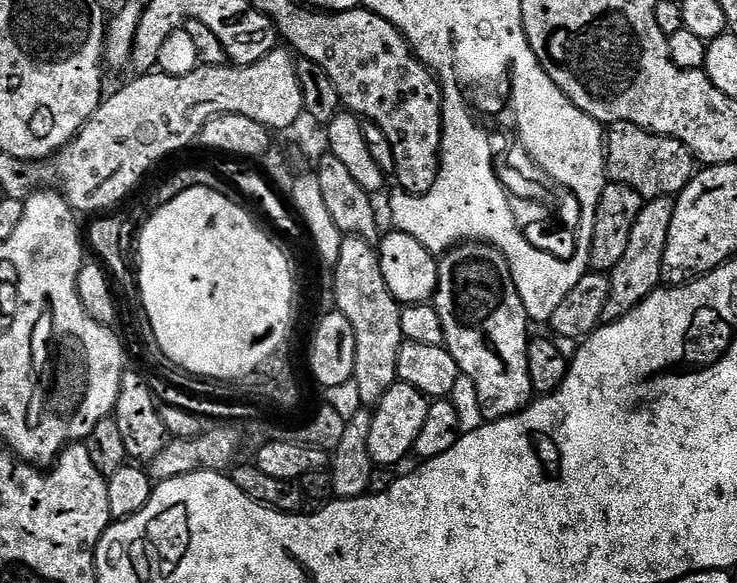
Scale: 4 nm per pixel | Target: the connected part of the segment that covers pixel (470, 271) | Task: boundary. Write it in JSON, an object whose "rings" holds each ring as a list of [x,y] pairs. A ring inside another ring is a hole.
{"rings":[[[465,242],[443,253],[439,266],[440,277],[434,307],[438,310],[438,318],[442,318],[444,344],[454,362],[458,362],[461,373],[474,382],[485,421],[501,420],[523,412],[534,396],[527,360],[530,317],[514,286],[512,267],[508,265],[508,260],[493,244]]]}

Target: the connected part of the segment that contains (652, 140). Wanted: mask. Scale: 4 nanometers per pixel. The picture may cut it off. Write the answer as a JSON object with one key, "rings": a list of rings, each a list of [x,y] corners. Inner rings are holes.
{"rings":[[[618,122],[606,128],[606,176],[613,184],[630,186],[645,201],[663,196],[673,198],[692,181],[694,157],[687,146],[669,136],[655,136],[630,122]]]}

